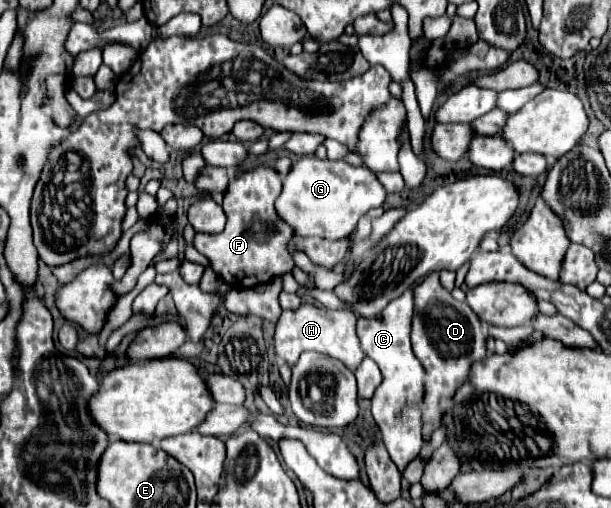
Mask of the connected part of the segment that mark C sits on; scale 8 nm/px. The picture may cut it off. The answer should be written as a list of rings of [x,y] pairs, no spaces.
[[[413,289],[405,291],[405,295],[399,295],[381,311],[381,319],[357,319],[357,337],[361,339],[361,349],[367,357],[371,357],[381,373],[383,383],[377,387],[371,407],[373,407],[373,419],[377,421],[385,449],[389,451],[393,463],[397,465],[399,473],[407,469],[407,465],[417,459],[421,451],[421,415],[419,415],[419,401],[423,397],[423,377],[425,371],[417,357],[413,355],[409,333],[411,333],[411,319],[413,319]]]

